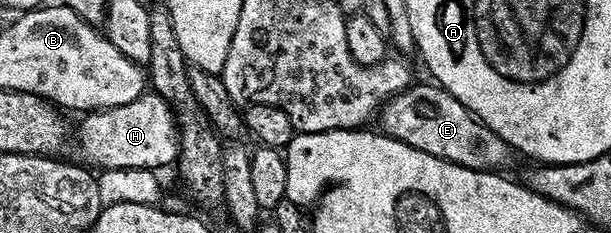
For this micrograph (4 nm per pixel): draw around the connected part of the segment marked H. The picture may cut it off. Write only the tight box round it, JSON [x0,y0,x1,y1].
[74,92,180,172]

